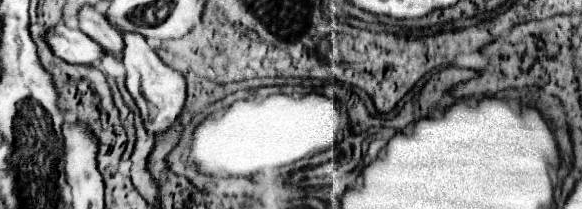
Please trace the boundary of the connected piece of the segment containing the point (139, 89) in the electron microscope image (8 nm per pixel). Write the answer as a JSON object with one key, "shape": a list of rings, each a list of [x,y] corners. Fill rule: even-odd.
{"shape":[[[123,34],[125,36],[125,52],[123,52],[123,64],[127,70],[127,90],[133,96],[143,126],[149,136],[161,136],[165,134],[179,118],[185,106],[185,76],[173,68],[169,68],[157,54],[155,50],[149,48],[145,38],[141,34]]]}

